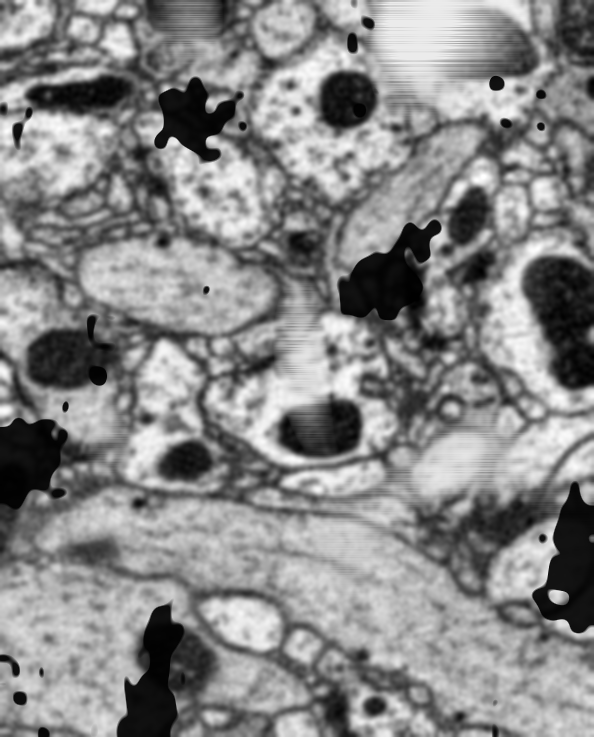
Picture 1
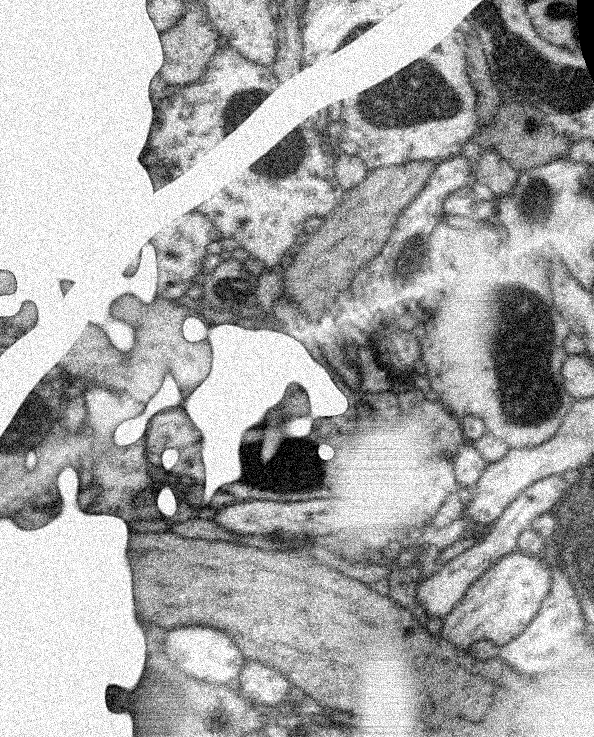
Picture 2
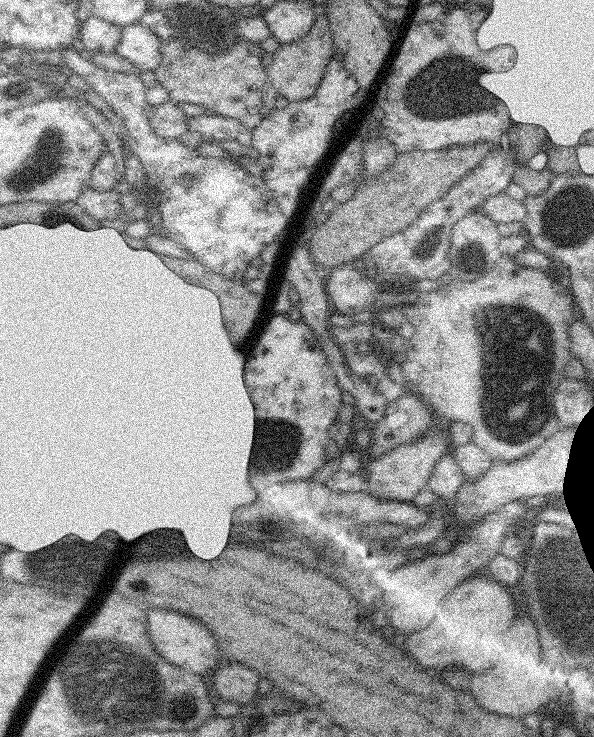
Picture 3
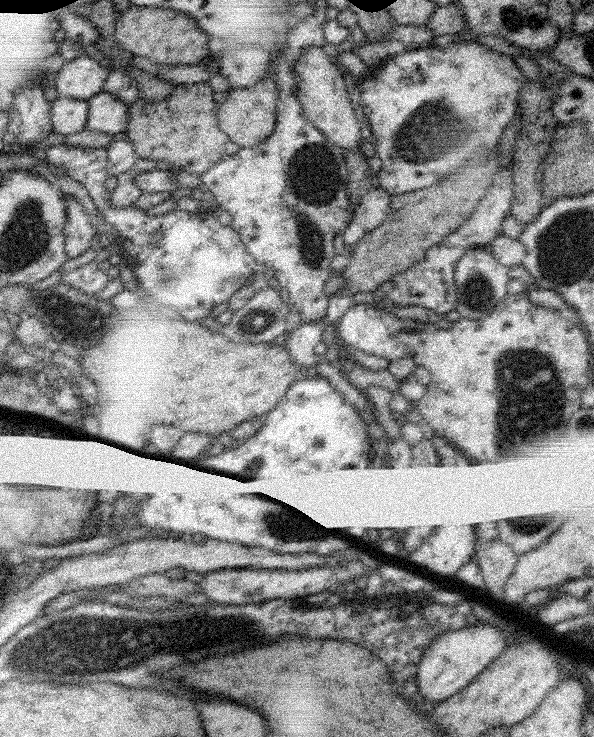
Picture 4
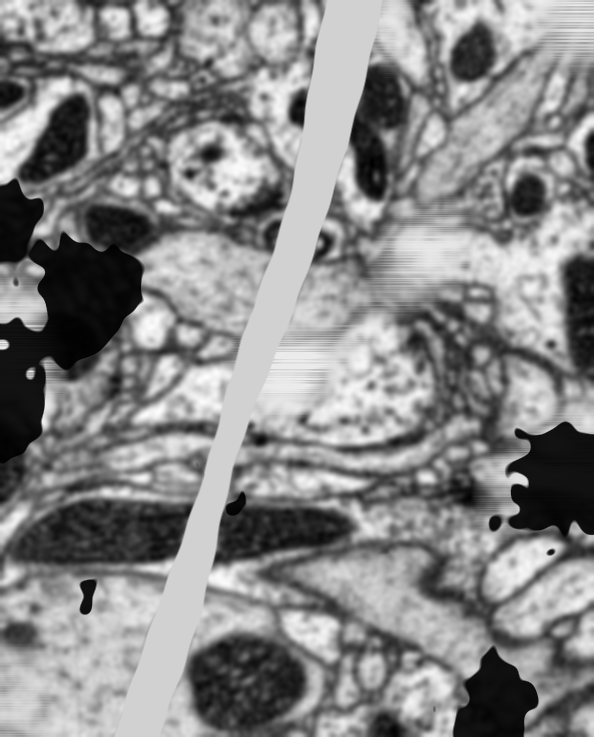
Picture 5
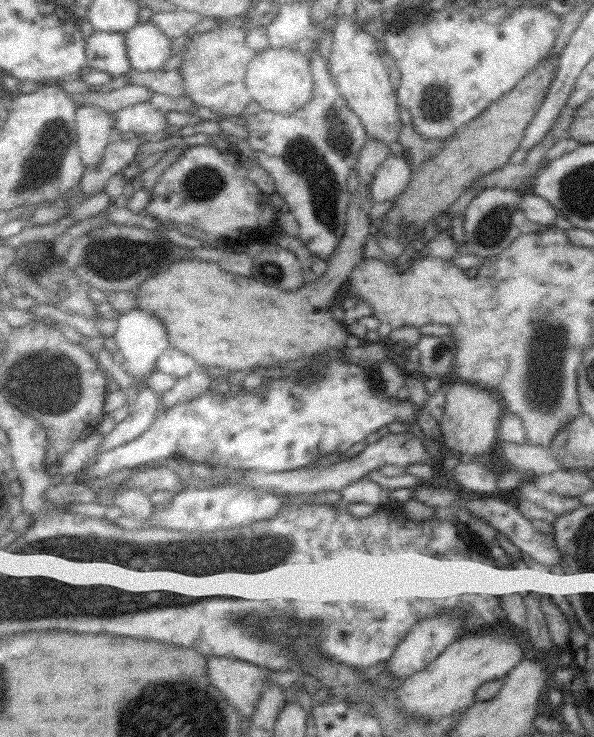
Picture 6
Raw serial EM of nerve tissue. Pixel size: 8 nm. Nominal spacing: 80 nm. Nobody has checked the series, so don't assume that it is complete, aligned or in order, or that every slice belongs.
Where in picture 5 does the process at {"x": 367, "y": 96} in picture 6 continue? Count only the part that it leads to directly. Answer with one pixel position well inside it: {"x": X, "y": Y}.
{"x": 396, "y": 23}

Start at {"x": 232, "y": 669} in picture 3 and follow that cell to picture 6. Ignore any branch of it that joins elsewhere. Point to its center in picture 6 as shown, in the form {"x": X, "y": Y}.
{"x": 291, "y": 726}

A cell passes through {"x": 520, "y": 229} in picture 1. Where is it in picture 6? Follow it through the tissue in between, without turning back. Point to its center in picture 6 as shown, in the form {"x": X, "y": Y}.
{"x": 493, "y": 222}

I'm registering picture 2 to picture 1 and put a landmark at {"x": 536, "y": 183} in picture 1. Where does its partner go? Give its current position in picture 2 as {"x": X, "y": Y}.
{"x": 470, "y": 227}

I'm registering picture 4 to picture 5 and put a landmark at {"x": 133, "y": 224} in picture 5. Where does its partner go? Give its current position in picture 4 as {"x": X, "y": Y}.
{"x": 105, "y": 319}

